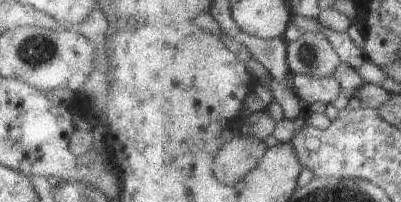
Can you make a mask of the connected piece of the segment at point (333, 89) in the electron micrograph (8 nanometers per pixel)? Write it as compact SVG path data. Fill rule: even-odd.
M294 75L293 81L298 98L307 110L318 102L328 105L340 94L343 95L342 82L338 76L314 78L314 76Z

